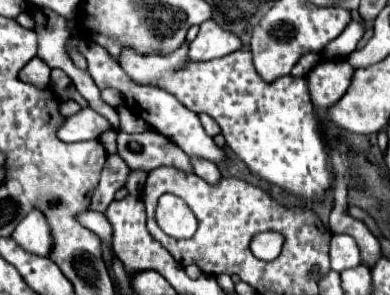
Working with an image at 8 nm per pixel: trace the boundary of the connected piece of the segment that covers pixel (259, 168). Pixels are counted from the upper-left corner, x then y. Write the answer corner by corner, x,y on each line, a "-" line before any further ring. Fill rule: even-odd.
188,42
182,44
182,48
178,52
172,52
170,56
144,58
144,56
138,56
134,50
126,48
126,52
122,52
120,66
136,82
156,84
172,92
192,112
196,114
204,112
212,116
220,124
228,148
238,158
242,158
250,166
250,170
260,178
284,188
286,192
298,194
300,198
312,198
312,200
324,198
332,188
332,172
328,170
328,146
324,144
324,138
320,132
322,122
308,98
306,78
282,76
278,78
278,82
266,84
254,70
252,56
248,50
236,50
234,54
228,54
224,58
216,58
210,62
188,62
186,54
188,54

